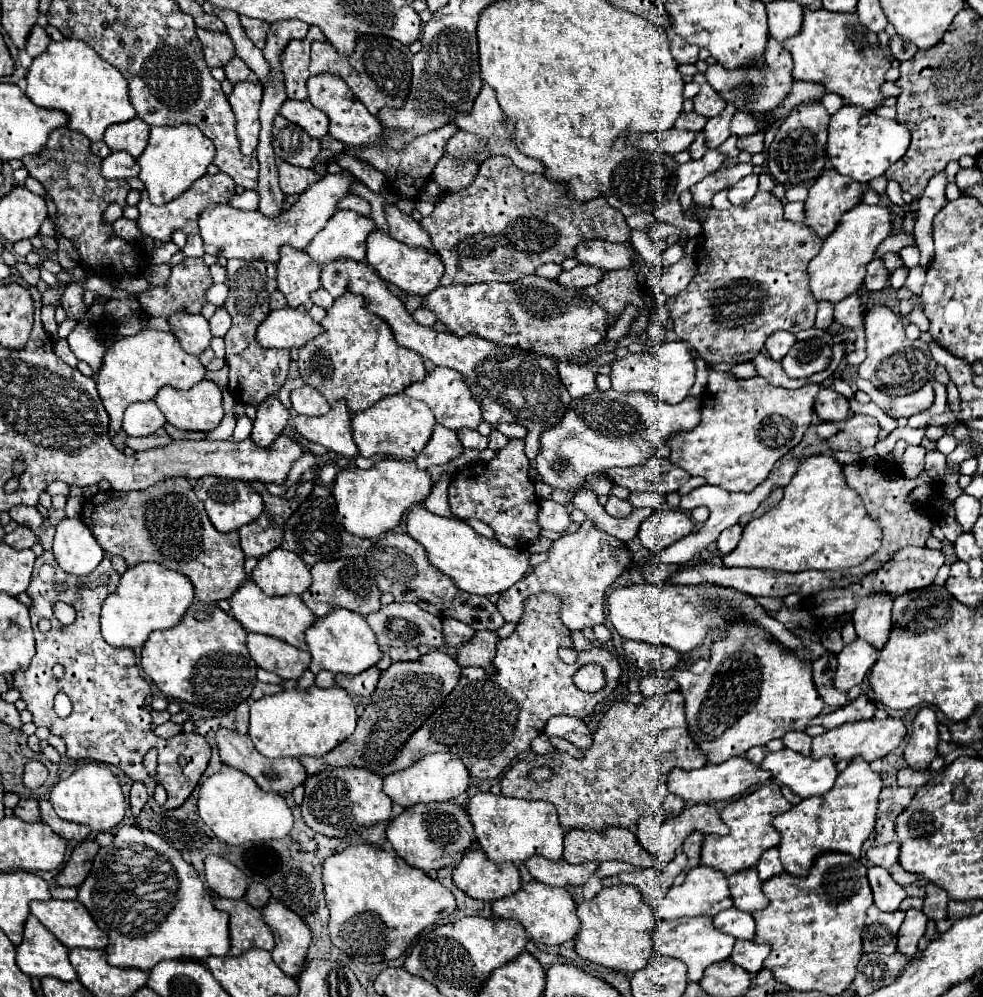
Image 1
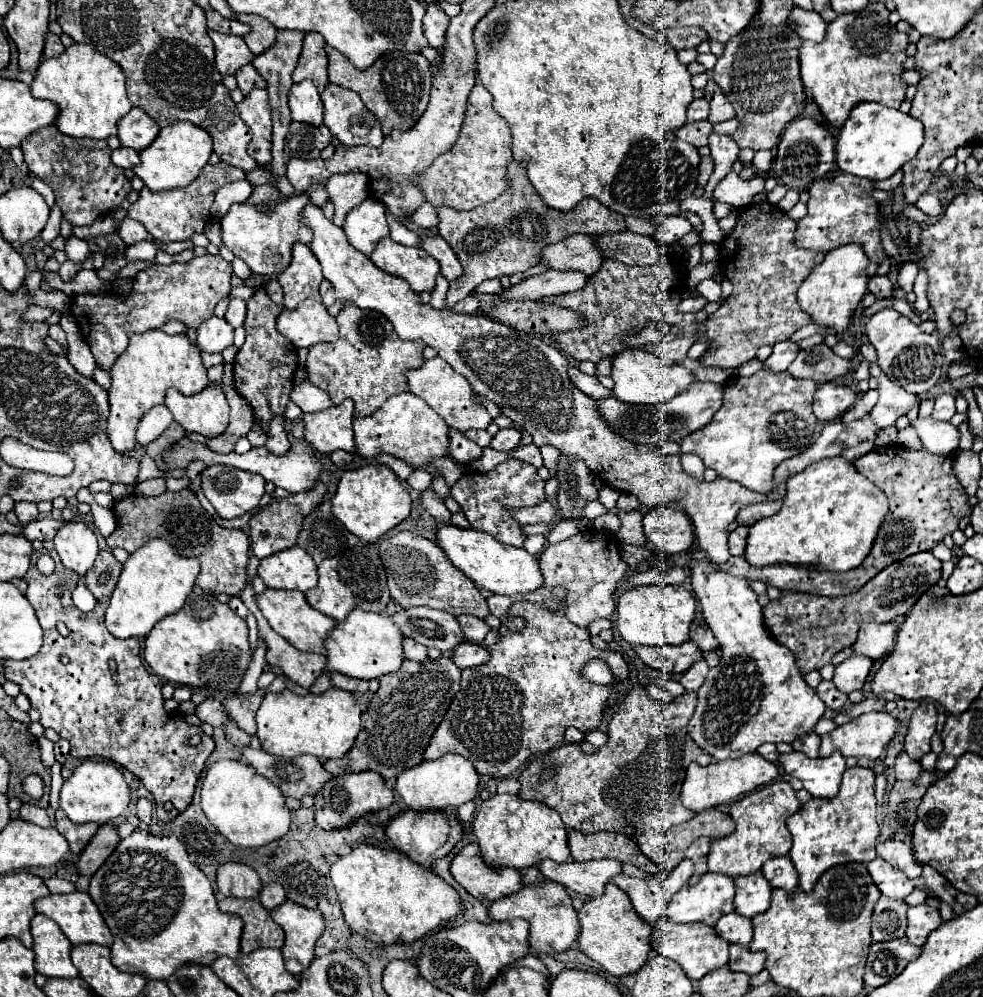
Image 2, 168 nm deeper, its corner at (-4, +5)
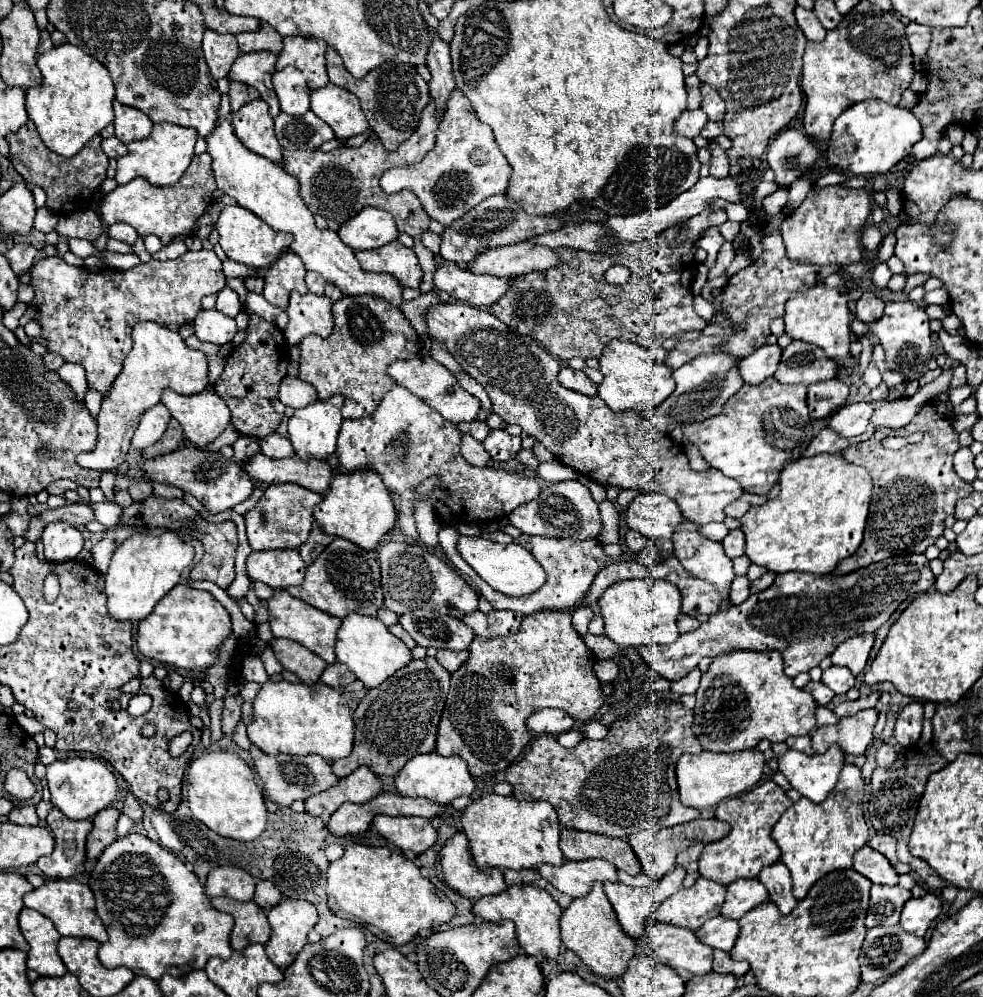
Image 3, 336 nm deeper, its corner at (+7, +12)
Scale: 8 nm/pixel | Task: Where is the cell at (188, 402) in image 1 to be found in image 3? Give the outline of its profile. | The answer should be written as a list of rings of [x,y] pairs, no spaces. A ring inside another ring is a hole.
[[[165,390],[161,402],[183,426],[187,440],[199,448],[211,444],[231,422],[227,404],[213,390],[203,390],[193,396],[181,396],[173,390]]]

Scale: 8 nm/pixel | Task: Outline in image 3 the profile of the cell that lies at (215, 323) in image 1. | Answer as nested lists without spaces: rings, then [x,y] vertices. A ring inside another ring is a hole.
[[[229,286],[223,288],[223,292],[219,292],[217,296],[217,302],[215,302],[215,310],[235,318],[239,312],[241,312],[241,304],[239,304],[239,298],[237,298],[237,292],[231,290]]]

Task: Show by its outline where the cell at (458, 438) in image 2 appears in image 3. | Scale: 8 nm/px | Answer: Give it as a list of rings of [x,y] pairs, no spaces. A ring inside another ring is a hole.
[[[463,434],[463,442],[461,442],[461,456],[473,464],[473,466],[489,466],[491,464],[491,456],[485,452],[483,444],[477,442],[475,438]]]

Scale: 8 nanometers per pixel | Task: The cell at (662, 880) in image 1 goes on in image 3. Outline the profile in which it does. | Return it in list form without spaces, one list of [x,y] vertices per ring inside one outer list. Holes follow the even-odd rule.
[[[675,868],[667,876],[663,876],[657,884],[649,888],[631,888],[625,884],[605,884],[605,894],[613,904],[617,920],[623,932],[637,940],[643,936],[645,922],[655,916],[655,910],[661,902],[665,902],[671,894],[679,892],[683,886],[685,870]]]

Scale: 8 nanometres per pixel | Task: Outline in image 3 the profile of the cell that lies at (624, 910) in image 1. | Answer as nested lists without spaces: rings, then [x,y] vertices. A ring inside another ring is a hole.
[[[595,884],[583,898],[571,902],[561,914],[561,940],[567,950],[573,950],[593,974],[603,978],[621,978],[627,970],[627,962],[635,954],[635,942],[621,930],[609,898],[603,892],[603,884]]]

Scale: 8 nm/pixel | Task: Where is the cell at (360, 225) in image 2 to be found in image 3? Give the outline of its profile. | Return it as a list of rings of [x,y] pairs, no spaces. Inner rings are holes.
[[[363,208],[339,228],[339,238],[353,250],[373,250],[399,236],[395,218],[379,208]]]

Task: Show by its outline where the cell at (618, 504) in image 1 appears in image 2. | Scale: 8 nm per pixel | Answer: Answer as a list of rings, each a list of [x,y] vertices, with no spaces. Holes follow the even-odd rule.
[[[618,509],[616,515],[622,521],[618,539],[624,543],[632,543],[632,545],[644,545],[646,537],[642,531],[642,515],[638,511],[622,511],[622,509]]]

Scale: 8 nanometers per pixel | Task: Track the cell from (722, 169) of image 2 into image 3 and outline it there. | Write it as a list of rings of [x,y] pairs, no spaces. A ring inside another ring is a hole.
[[[709,142],[709,150],[711,150],[711,168],[709,174],[715,178],[727,178],[729,176],[729,158],[725,154],[723,148],[719,148],[715,142]]]

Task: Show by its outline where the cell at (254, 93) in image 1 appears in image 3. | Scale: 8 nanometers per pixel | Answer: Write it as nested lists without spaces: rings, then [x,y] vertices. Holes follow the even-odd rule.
[[[263,100],[247,102],[239,112],[231,116],[231,124],[239,140],[259,156],[269,158],[275,164],[283,164],[281,146],[273,132],[273,118],[269,116],[269,106]]]

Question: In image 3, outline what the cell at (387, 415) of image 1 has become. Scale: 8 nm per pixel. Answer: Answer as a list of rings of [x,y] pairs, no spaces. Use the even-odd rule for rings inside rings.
[[[395,386],[385,394],[377,410],[359,420],[343,420],[339,430],[335,454],[339,464],[345,470],[371,468],[377,472],[389,494],[397,494],[397,524],[399,532],[411,538],[419,538],[415,528],[415,500],[417,488],[423,480],[431,476],[439,476],[439,484],[435,484],[433,492],[427,496],[427,502],[433,504],[433,512],[443,526],[469,522],[501,522],[509,516],[517,506],[531,502],[541,492],[541,482],[537,478],[529,478],[523,474],[497,470],[497,468],[475,468],[465,462],[459,452],[461,432],[455,424],[443,420],[437,410],[417,398],[403,386]],[[453,498],[453,502],[449,502]]]

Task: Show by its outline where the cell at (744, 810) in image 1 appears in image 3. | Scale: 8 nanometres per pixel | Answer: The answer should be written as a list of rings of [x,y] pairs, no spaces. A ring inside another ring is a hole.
[[[773,780],[763,782],[759,786],[755,786],[749,792],[743,792],[741,796],[723,800],[721,804],[717,804],[715,808],[715,818],[729,822],[731,824],[731,832],[713,844],[707,844],[703,848],[703,854],[699,858],[699,874],[703,878],[715,880],[723,886],[729,886],[731,882],[739,880],[739,878],[757,878],[759,870],[763,870],[765,866],[771,866],[779,860],[779,846],[775,844],[775,840],[771,838],[771,830],[775,826],[775,822],[779,820],[779,816],[791,806],[793,802],[787,798],[785,790],[779,788]]]

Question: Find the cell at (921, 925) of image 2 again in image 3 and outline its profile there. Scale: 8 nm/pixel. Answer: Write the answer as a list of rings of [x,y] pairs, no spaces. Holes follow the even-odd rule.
[[[925,894],[923,898],[911,898],[905,902],[901,912],[901,926],[915,936],[925,936],[933,920],[941,914],[941,898],[937,894]]]

